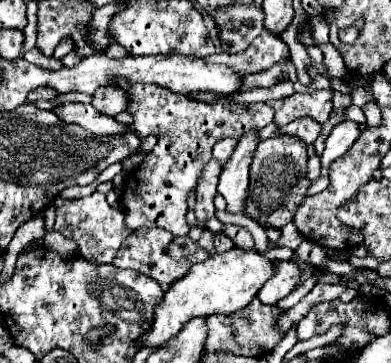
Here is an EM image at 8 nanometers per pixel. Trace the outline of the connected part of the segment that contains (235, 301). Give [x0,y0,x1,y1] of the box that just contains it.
[142,247,276,347]

